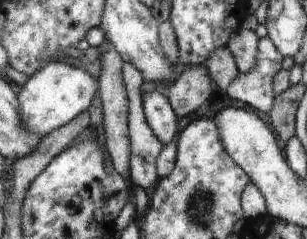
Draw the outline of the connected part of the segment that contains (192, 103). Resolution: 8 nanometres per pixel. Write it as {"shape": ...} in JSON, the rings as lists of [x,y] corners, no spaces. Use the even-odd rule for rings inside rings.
{"shape":[[[204,64],[186,65],[178,79],[166,90],[167,100],[176,116],[186,116],[198,110],[212,94],[211,77]]]}

